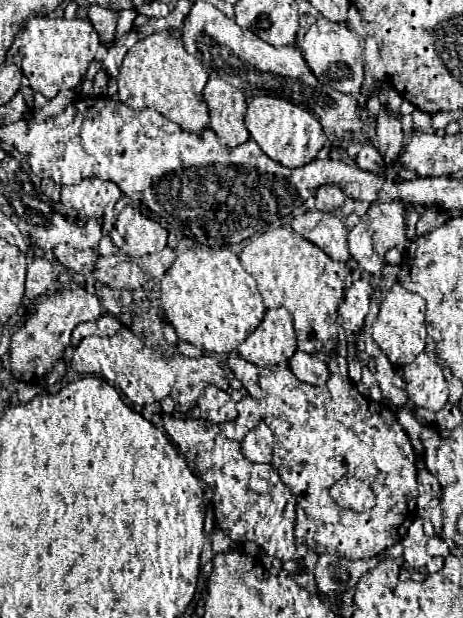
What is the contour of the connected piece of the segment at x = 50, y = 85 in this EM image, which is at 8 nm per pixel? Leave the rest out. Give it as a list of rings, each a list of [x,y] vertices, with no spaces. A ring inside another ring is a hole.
[[[30,17],[24,29],[18,33],[18,39],[22,41],[22,73],[26,75],[30,87],[40,91],[46,99],[52,99],[62,87],[76,87],[88,61],[94,59],[94,53],[100,47],[98,33],[86,19],[80,17]]]

